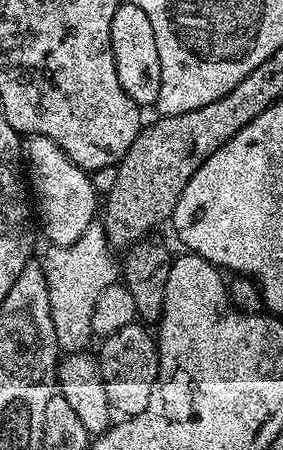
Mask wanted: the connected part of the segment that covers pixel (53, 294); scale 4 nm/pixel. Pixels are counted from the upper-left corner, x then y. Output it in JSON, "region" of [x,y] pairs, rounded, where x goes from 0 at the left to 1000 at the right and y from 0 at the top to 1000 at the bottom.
{"region":[[[322,498],[304,518],[279,524],[254,547],[226,560],[191,560],[155,573],[170,658],[184,720],[198,729],[205,767],[233,782],[290,782],[325,753],[325,684],[339,684],[339,664],[367,640],[406,633],[424,609],[413,598],[389,600],[392,549],[371,518],[346,498]]]}

